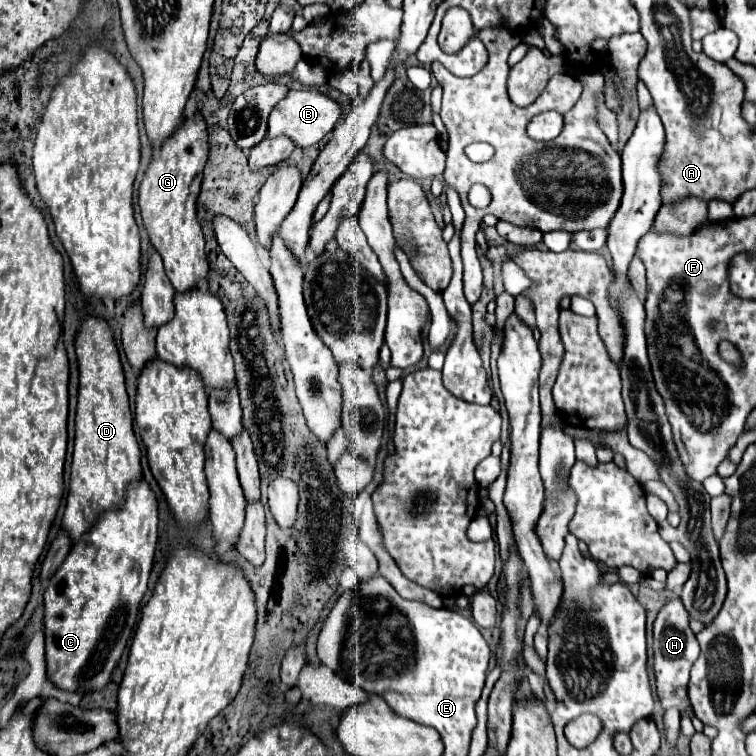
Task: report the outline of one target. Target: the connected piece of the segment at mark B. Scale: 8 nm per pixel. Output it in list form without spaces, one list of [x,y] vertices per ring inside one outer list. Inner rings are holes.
[[[316,89],[290,91],[290,95],[286,99],[282,99],[280,105],[276,105],[272,109],[272,115],[268,119],[268,137],[286,135],[300,149],[306,149],[310,145],[320,143],[336,127],[340,117],[342,117],[342,107],[332,97],[328,97],[328,95],[324,95],[324,93],[316,91]]]

